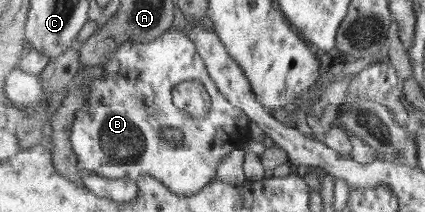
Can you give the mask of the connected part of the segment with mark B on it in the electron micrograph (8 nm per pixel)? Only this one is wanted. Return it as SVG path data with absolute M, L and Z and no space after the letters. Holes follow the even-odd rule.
M168 31L160 39L149 42L124 42L101 64L104 75L92 81L92 92L88 102L75 114L73 120L72 148L78 154L78 167L81 172L94 172L112 178L139 180L146 174L154 175L176 195L197 194L204 187L216 180L218 165L234 149L241 149L250 139L248 125L250 116L237 105L230 103L228 97L220 91L209 75L204 59L197 50L192 38L181 31ZM183 81L200 82L208 91L211 108L204 119L194 119L172 103L172 89ZM178 129L184 133L182 144L168 142L162 131Z

